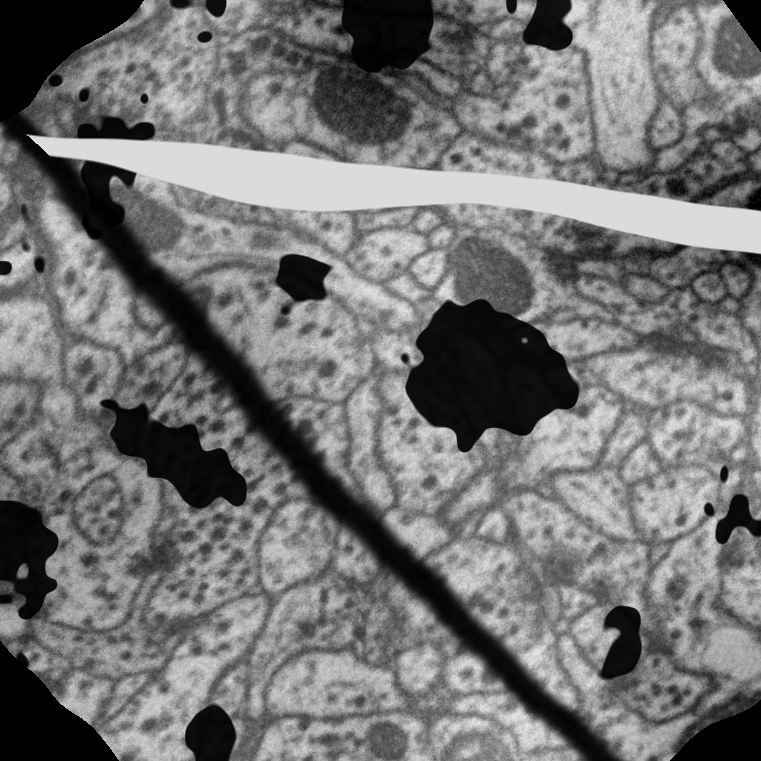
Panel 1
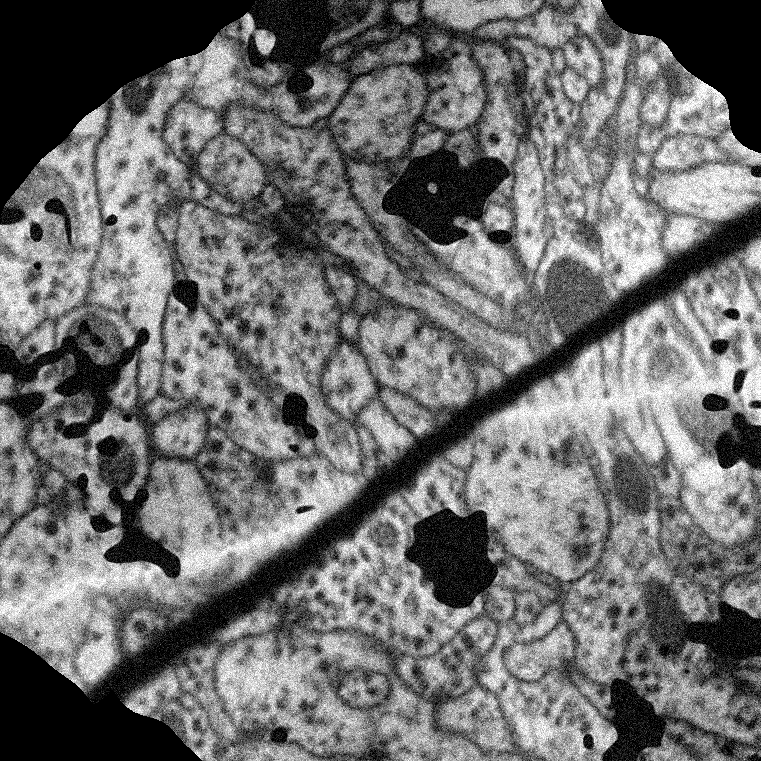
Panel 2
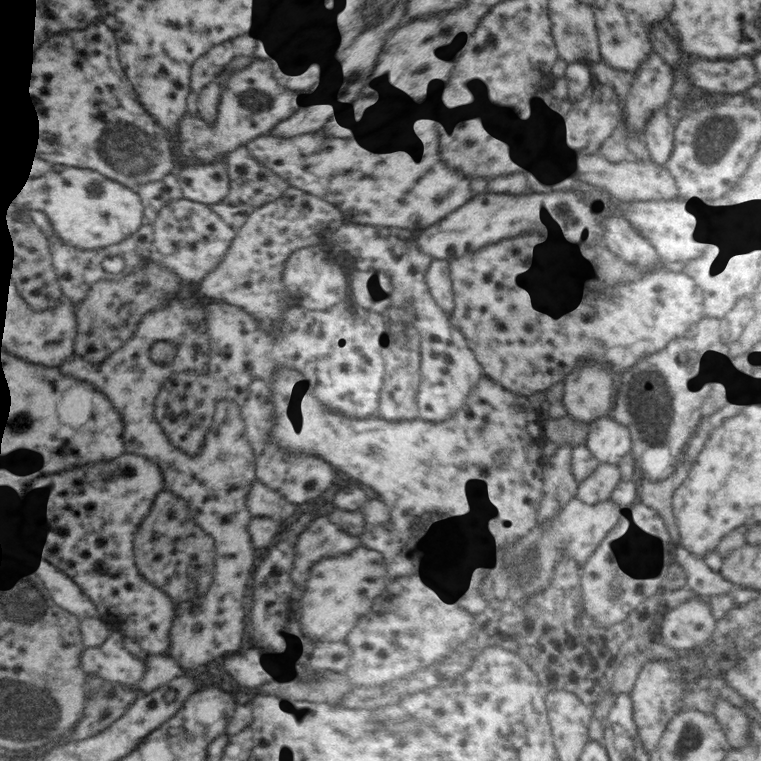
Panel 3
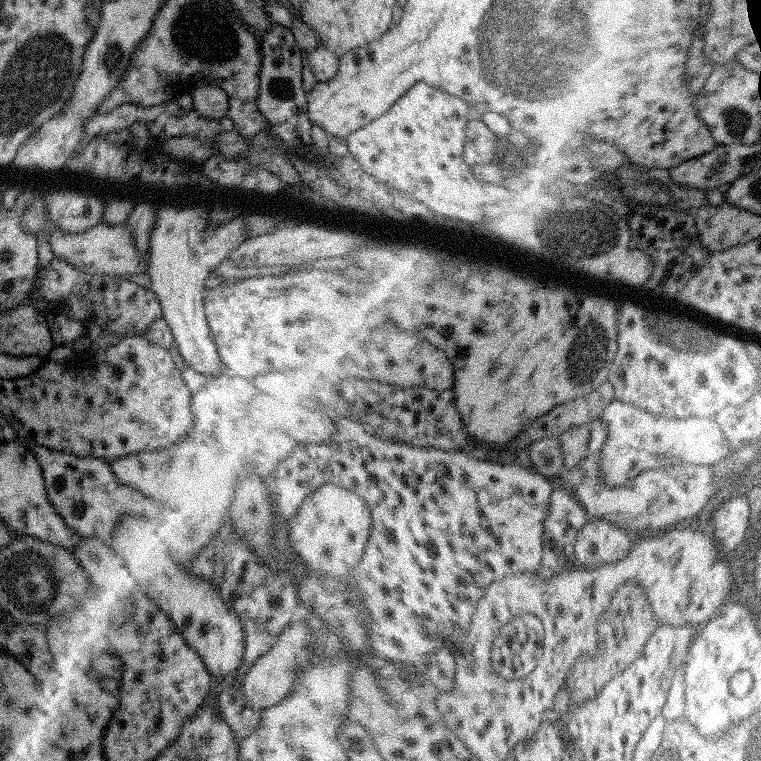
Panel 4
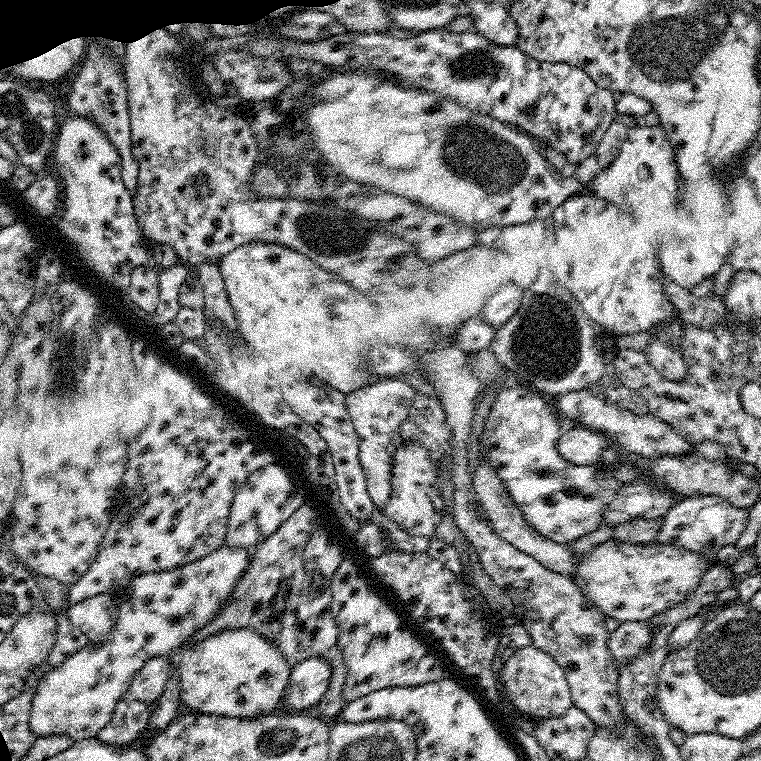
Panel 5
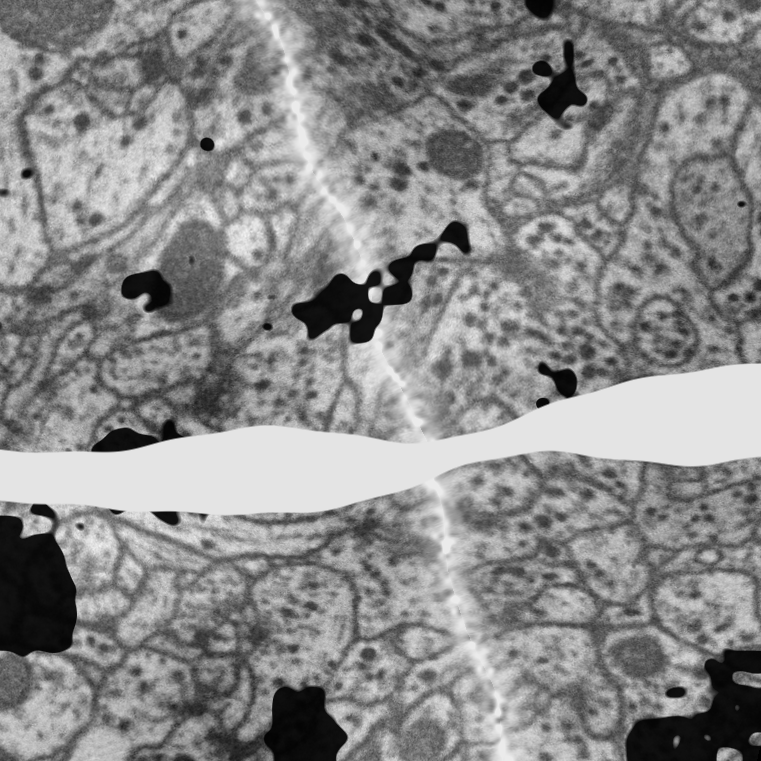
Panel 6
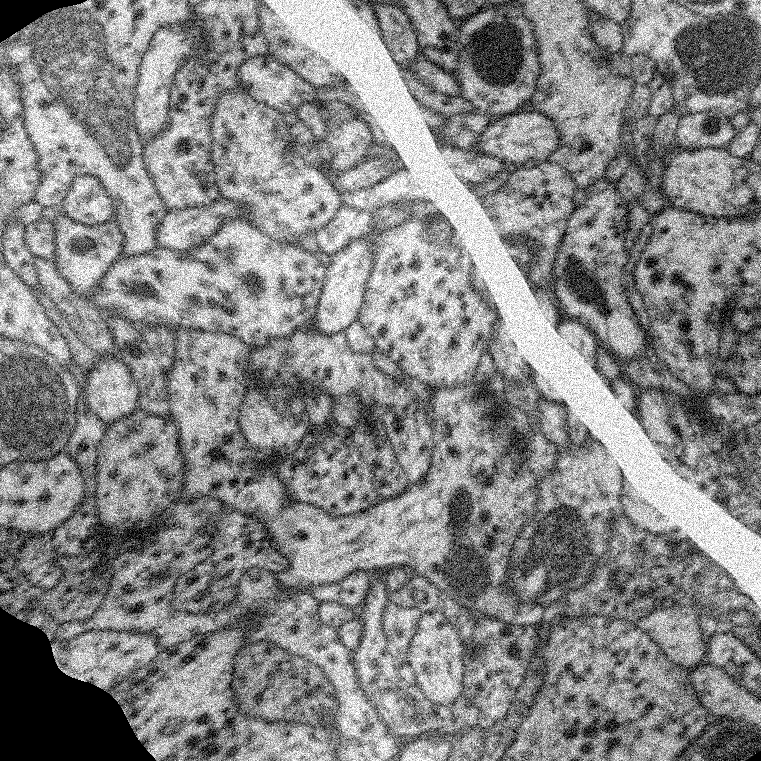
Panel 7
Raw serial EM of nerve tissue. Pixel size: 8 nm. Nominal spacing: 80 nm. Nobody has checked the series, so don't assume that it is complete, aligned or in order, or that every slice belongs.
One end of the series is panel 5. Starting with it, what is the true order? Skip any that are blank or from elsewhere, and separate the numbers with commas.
5, 2, 1, 4, 6, 3, 7

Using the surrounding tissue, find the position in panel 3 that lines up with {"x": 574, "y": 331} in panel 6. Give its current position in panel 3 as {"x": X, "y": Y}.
{"x": 261, "y": 390}

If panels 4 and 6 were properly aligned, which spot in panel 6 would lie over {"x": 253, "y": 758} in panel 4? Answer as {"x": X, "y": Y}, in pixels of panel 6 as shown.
{"x": 683, "y": 623}

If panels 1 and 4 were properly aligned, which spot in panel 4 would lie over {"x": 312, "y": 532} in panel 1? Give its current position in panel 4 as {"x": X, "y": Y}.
{"x": 333, "y": 511}

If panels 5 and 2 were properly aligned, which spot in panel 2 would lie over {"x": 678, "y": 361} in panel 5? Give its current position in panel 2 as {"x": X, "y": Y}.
{"x": 588, "y": 163}

